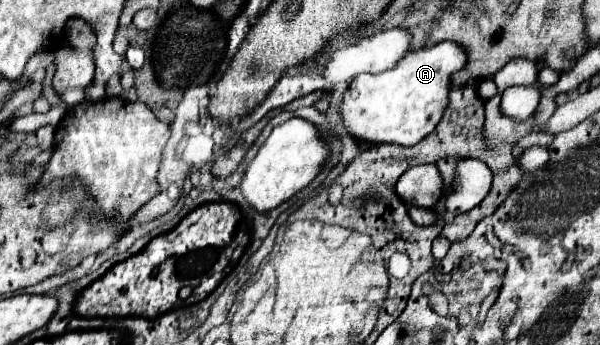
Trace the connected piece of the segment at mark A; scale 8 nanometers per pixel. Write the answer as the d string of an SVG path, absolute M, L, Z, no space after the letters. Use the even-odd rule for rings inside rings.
M451 41L437 43L433 47L423 47L419 51L409 51L395 67L377 73L377 75L359 75L353 79L351 87L343 93L339 115L345 131L369 145L403 145L403 147L413 147L419 143L425 135L429 135L435 125L439 123L445 107L447 107L447 93L449 93L449 77L457 73L465 65L465 53L459 45Z

